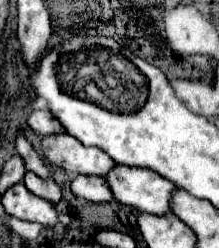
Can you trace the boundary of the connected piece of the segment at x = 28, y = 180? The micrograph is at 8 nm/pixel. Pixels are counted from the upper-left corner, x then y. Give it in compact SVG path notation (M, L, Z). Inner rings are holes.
M28 171L26 177L24 177L24 183L26 183L28 191L32 191L34 195L44 197L44 199L48 199L48 201L52 201L52 203L58 203L58 201L60 201L60 187L56 185L56 181L54 181L52 177L42 179L42 177L38 177L36 173Z

